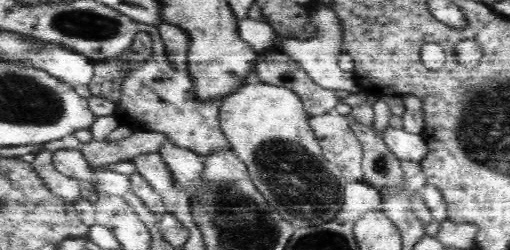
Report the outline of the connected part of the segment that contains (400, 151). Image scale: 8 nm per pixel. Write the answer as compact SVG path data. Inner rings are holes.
M389 126L384 131L382 140L399 161L410 160L419 163L428 153L428 147L420 134L407 133Z

